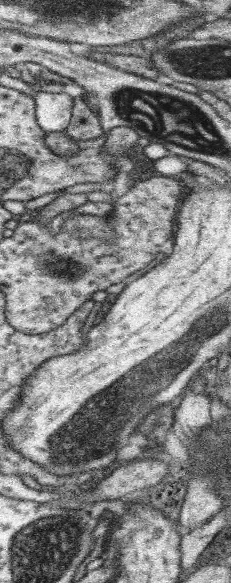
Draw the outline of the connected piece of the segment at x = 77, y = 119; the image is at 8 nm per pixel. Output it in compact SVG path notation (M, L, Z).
M74 92L72 99L71 121L64 134L75 142L99 138L104 132L100 128L98 116L79 99L78 93Z

